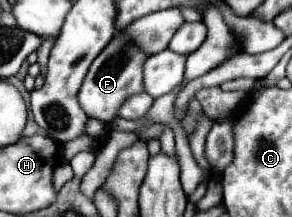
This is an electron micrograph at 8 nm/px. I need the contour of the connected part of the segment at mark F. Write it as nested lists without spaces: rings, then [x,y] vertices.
[[[116,32],[110,44],[98,54],[98,58],[92,62],[82,90],[78,94],[80,106],[90,118],[98,118],[102,122],[112,122],[120,110],[120,106],[134,94],[142,94],[142,66],[146,62],[146,52],[140,46],[134,46],[134,42],[126,36]]]

